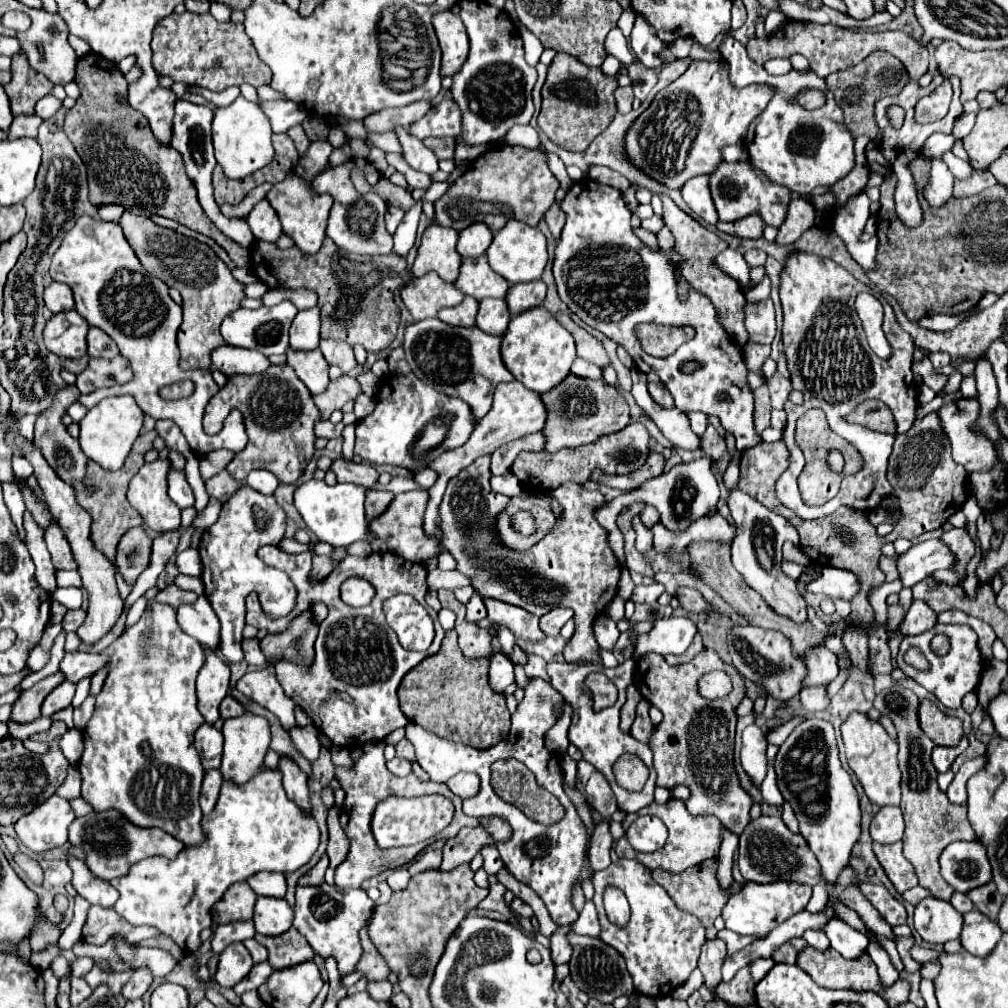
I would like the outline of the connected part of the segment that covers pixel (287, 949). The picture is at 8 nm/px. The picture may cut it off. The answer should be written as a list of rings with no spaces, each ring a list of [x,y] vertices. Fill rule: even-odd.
[[[293,926],[279,936],[255,934],[255,940],[261,942],[263,946],[267,946],[269,964],[275,970],[281,970],[285,966],[293,966],[297,962],[305,962],[305,960],[313,958],[313,950],[305,942],[305,936],[301,936]]]

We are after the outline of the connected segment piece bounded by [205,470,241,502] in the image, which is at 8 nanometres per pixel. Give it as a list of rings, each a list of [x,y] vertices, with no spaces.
[[[223,470],[217,476],[205,480],[207,494],[211,498],[217,498],[219,502],[225,502],[225,498],[229,498],[229,494],[233,494],[233,490],[237,490],[237,486],[241,486],[241,484],[227,470]]]

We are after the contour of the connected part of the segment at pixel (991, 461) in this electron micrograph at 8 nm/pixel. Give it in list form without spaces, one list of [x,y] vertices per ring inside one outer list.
[[[963,398],[955,404],[949,404],[949,406],[943,406],[939,410],[941,414],[941,422],[943,422],[943,430],[945,434],[949,436],[951,440],[951,448],[953,448],[953,460],[957,464],[961,464],[967,472],[973,472],[973,470],[981,470],[981,472],[987,472],[987,470],[993,470],[997,466],[997,454],[995,454],[995,448],[991,444],[991,440],[981,432],[977,430],[977,418],[979,418],[979,402],[975,398]]]

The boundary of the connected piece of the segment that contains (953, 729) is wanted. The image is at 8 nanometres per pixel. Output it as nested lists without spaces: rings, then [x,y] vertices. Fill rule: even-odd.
[[[923,700],[919,706],[919,718],[925,734],[941,746],[957,746],[963,736],[959,718],[945,716],[931,700]]]

